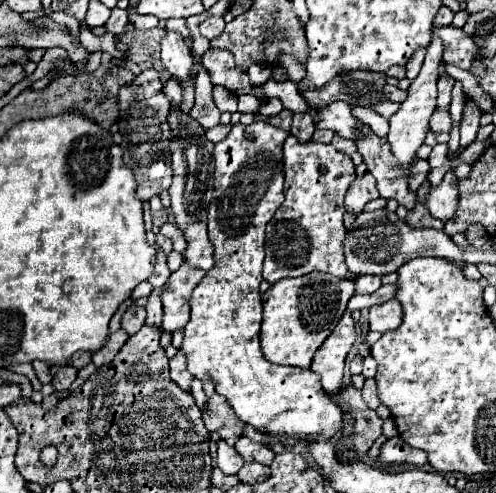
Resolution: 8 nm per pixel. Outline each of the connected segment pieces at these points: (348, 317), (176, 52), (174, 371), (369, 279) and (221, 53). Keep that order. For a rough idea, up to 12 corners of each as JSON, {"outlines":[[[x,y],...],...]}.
{"outlines":[[[346,311],[312,359],[326,393],[344,385],[344,361],[356,341]],[[166,31],[164,67],[180,81],[190,81],[192,59],[184,37]],[[184,353],[170,359],[170,377],[182,389],[190,389],[192,375]],[[376,275],[356,277],[356,293],[374,293],[382,287]],[[224,49],[202,55],[214,85],[234,95],[254,93],[246,71],[240,71]]]}

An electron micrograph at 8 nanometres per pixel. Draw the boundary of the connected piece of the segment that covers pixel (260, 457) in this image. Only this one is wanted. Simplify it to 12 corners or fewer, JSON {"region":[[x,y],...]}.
{"region":[[240,437],[234,447],[246,463],[270,465],[274,451]]}

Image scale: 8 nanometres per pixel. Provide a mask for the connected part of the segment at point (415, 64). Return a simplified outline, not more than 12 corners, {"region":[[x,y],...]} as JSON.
{"region":[[424,49],[406,65],[406,77],[410,81],[416,79],[424,61]]}

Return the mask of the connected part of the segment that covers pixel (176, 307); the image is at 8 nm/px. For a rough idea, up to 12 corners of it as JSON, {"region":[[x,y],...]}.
{"region":[[182,263],[162,287],[162,329],[190,319],[188,299],[204,275]]}

